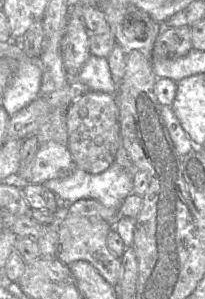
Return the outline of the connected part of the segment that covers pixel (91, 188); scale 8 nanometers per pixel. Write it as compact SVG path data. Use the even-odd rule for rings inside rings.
M115 161L104 172L91 174L78 167L65 178L51 179L43 183L54 192L61 203L74 203L80 199L95 199L108 208L118 208L133 192L133 174Z

